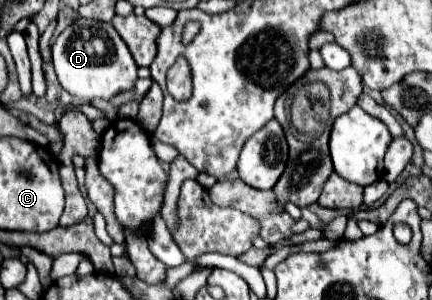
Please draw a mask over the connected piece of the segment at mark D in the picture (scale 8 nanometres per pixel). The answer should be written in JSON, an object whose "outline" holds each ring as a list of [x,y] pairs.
{"outline":[[[79,17],[55,39],[51,55],[63,89],[83,101],[111,99],[137,81],[137,63],[111,23]]]}

